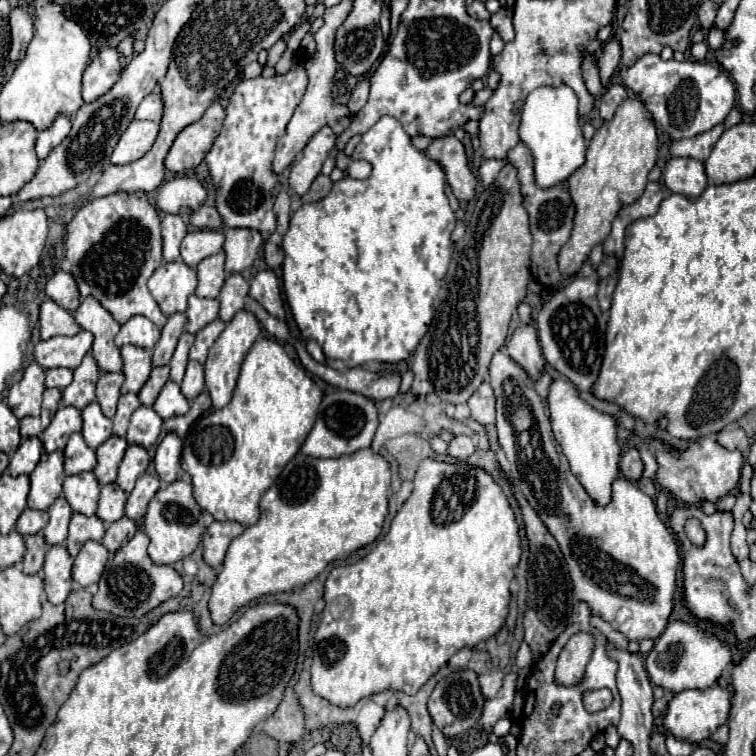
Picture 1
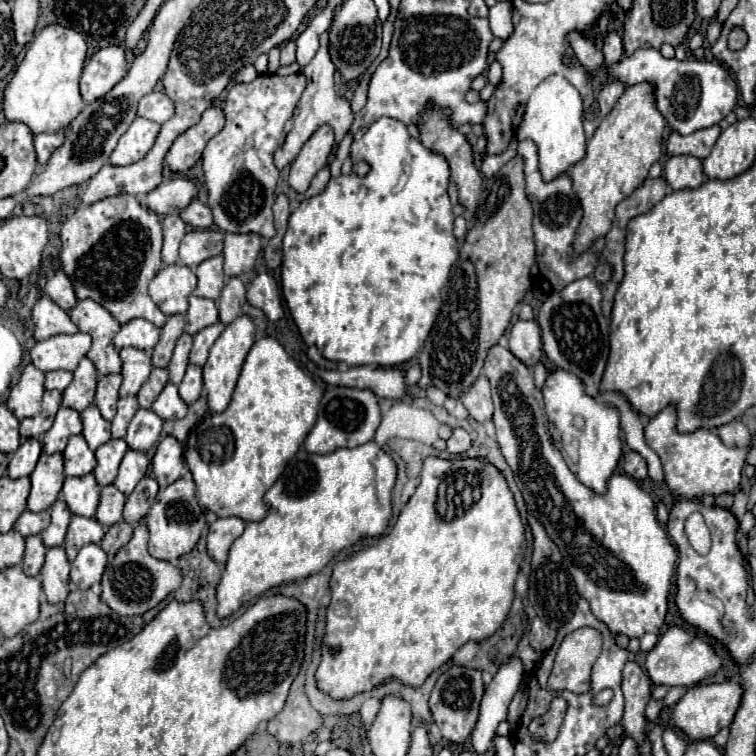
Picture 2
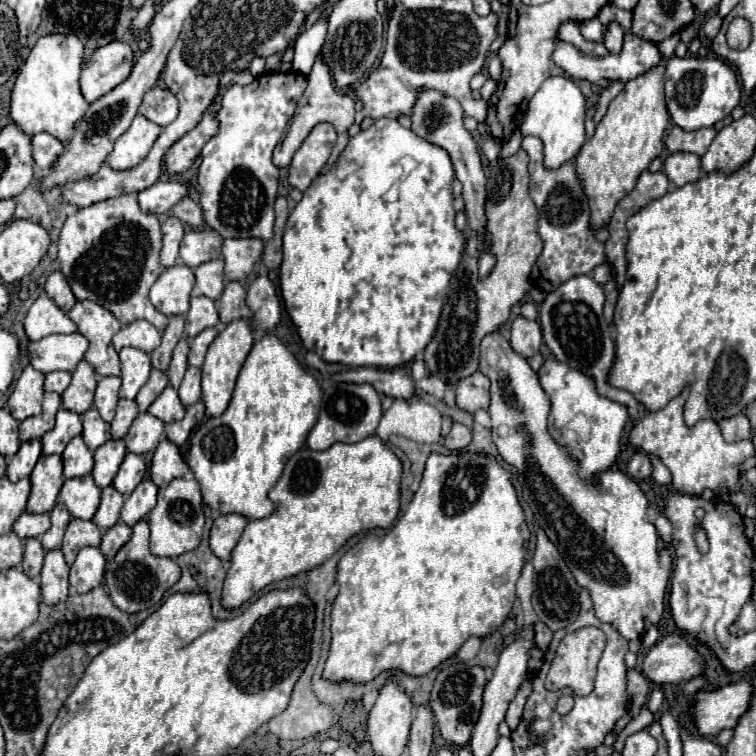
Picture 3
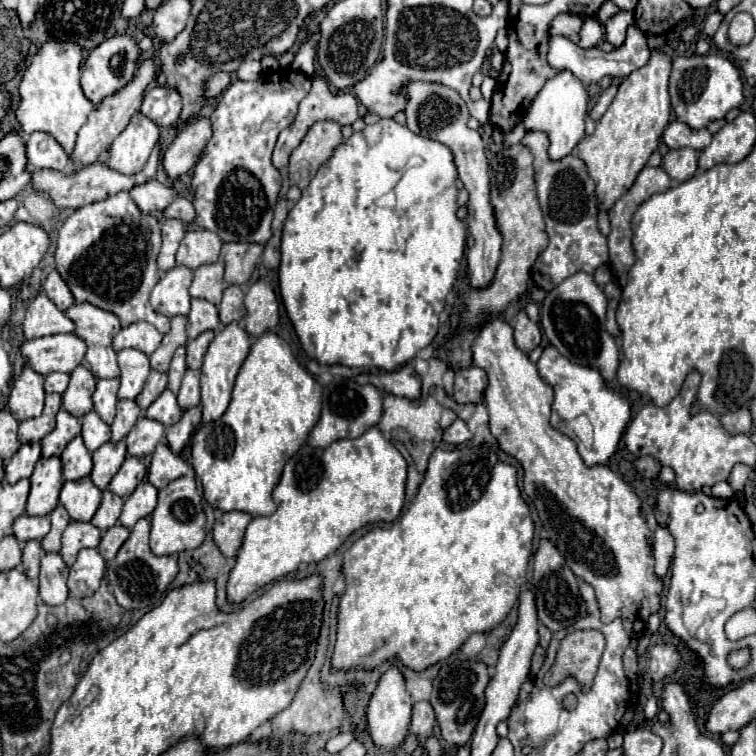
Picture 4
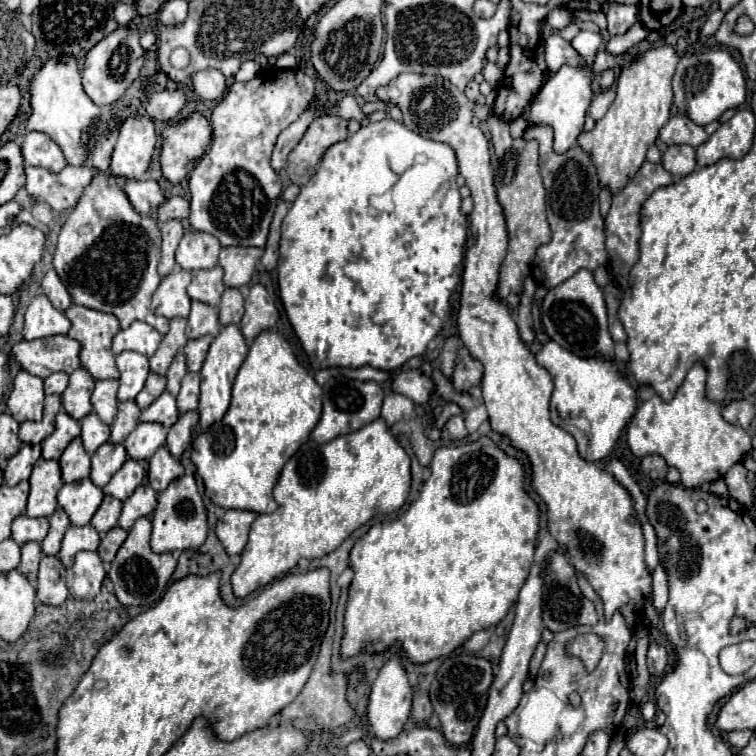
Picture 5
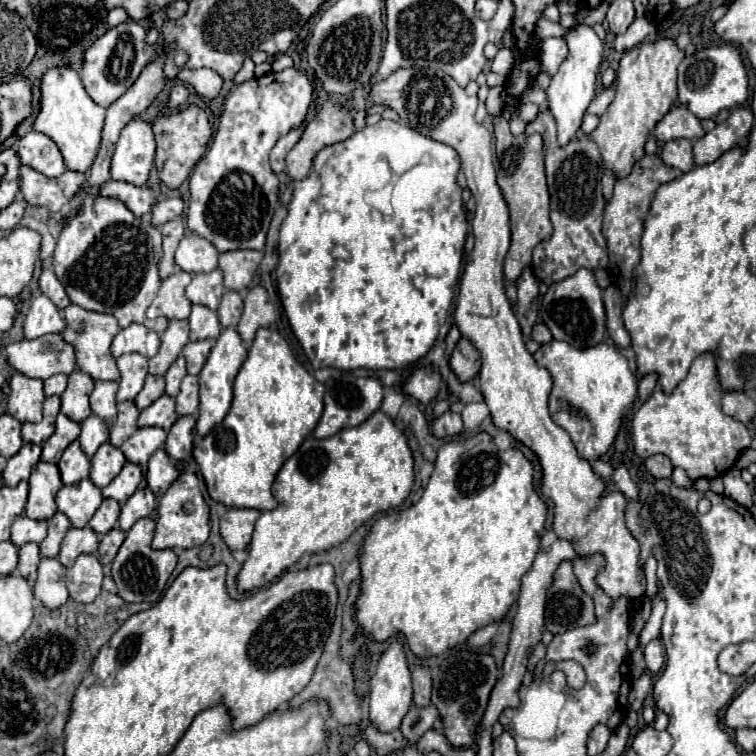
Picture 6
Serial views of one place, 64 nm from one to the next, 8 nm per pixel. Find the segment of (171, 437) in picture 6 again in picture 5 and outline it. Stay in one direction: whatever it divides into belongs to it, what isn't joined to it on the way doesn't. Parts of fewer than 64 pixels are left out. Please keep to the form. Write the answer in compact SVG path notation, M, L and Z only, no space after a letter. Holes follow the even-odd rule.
M186 412L180 416L180 420L170 428L168 432L168 440L166 440L166 448L174 458L180 458L186 448L192 442L192 434L198 426L198 412Z

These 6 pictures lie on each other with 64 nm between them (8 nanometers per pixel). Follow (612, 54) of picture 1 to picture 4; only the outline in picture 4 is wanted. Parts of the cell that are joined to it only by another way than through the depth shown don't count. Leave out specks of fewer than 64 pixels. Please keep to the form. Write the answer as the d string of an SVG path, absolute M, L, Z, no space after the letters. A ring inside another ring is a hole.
M620 10L618 14L610 16L606 22L604 22L604 28L606 28L606 40L614 46L620 46L624 44L624 38L626 38L626 28L634 24L634 16L632 16L632 10Z

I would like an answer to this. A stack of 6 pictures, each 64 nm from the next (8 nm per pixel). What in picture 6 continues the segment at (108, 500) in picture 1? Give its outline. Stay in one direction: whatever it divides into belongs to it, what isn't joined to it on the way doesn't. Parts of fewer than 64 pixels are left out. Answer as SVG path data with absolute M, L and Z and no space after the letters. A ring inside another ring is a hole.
M104 500L100 504L100 508L96 510L96 514L92 516L92 520L88 522L88 526L96 532L96 534L106 534L110 532L120 516L120 504L116 500Z

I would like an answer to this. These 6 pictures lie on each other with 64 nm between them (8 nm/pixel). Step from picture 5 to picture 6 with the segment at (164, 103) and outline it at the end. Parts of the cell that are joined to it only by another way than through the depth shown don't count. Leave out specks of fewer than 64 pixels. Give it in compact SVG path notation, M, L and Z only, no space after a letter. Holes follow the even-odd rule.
M176 84L174 90L170 92L170 98L168 98L168 106L170 108L178 108L180 104L184 104L190 96L190 90L184 86L184 84Z

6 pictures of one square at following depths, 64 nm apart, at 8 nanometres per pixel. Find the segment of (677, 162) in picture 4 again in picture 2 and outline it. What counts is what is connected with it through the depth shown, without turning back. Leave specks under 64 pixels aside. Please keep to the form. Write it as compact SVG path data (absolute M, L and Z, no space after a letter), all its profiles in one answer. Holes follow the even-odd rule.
M672 156L664 166L664 178L674 188L698 188L704 182L702 162L694 156Z

